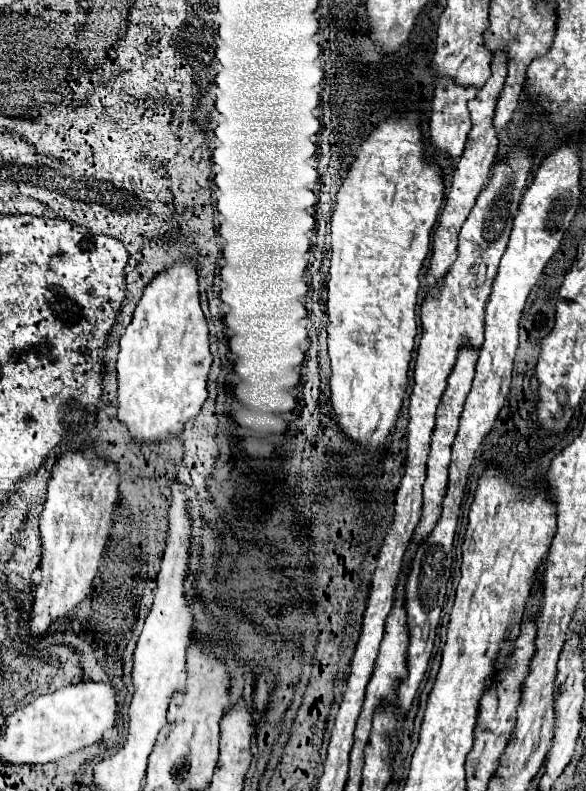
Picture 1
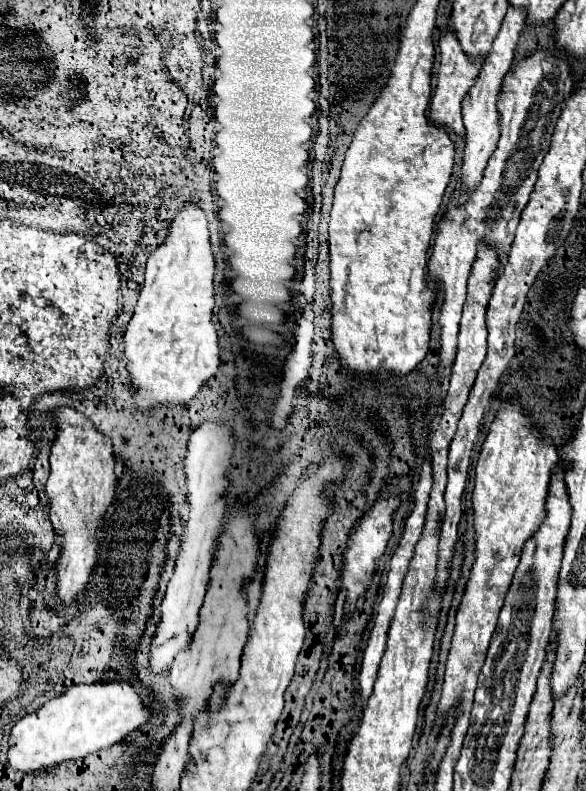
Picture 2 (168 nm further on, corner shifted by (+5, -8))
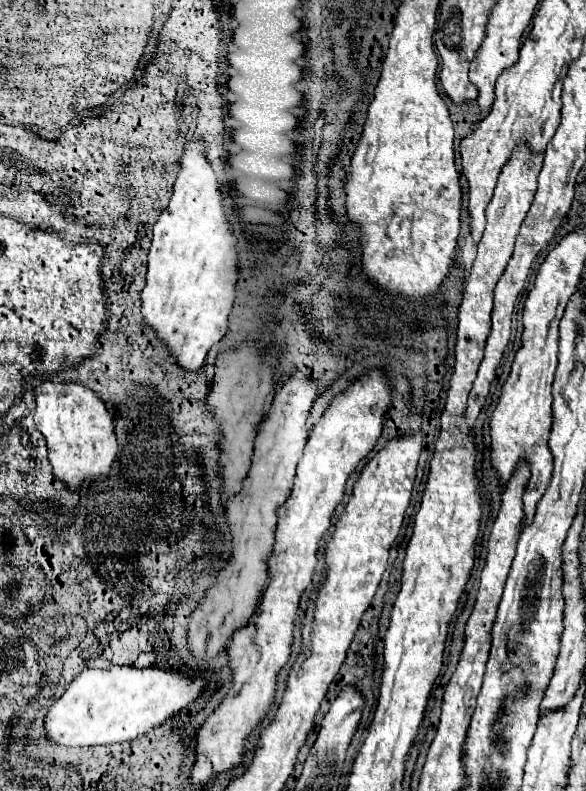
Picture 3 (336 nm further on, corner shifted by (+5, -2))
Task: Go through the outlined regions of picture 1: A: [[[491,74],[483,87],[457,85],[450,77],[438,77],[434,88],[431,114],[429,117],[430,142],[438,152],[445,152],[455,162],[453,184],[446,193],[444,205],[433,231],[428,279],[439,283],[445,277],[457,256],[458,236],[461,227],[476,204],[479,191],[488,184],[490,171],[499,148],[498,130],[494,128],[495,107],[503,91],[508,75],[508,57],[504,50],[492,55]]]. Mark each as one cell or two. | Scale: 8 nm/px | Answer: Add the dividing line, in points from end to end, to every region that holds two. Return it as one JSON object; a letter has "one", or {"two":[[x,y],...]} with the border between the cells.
{"A":{"two":[[478,89],[476,94],[467,103],[471,126],[463,151],[455,162]]}}

